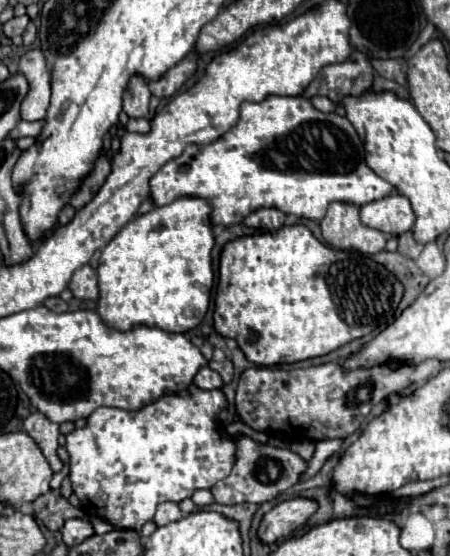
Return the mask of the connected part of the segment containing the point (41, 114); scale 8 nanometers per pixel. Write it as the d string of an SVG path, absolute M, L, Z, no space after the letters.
M41 49L27 51L19 61L19 71L29 79L29 93L21 103L23 121L39 121L47 117L47 107L51 99L51 73Z

